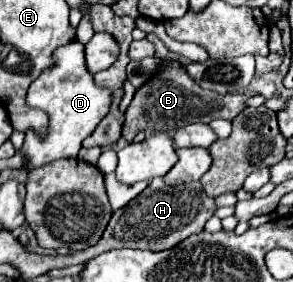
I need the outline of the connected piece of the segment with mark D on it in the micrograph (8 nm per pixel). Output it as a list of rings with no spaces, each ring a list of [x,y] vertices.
[[[76,41],[68,47],[56,49],[54,59],[54,67],[42,71],[42,75],[28,89],[28,105],[38,107],[50,115],[50,133],[46,139],[40,139],[34,131],[26,133],[22,155],[28,161],[28,169],[64,157],[78,157],[80,143],[94,133],[96,125],[108,115],[112,103],[112,91],[94,83],[94,75],[86,67],[82,43]]]

